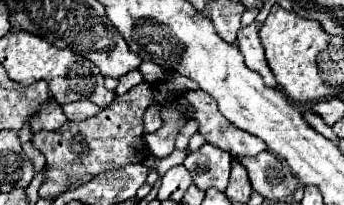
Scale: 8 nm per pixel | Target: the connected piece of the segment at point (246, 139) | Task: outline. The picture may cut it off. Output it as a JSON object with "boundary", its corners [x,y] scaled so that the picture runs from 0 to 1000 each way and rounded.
{"boundary":[[[547,444],[529,463],[547,483],[570,532],[570,580],[581,600],[581,649],[599,668],[605,698],[663,737],[674,766],[703,756],[750,756],[773,737],[773,698],[762,678],[680,620],[640,541],[622,483],[593,444]]]}

